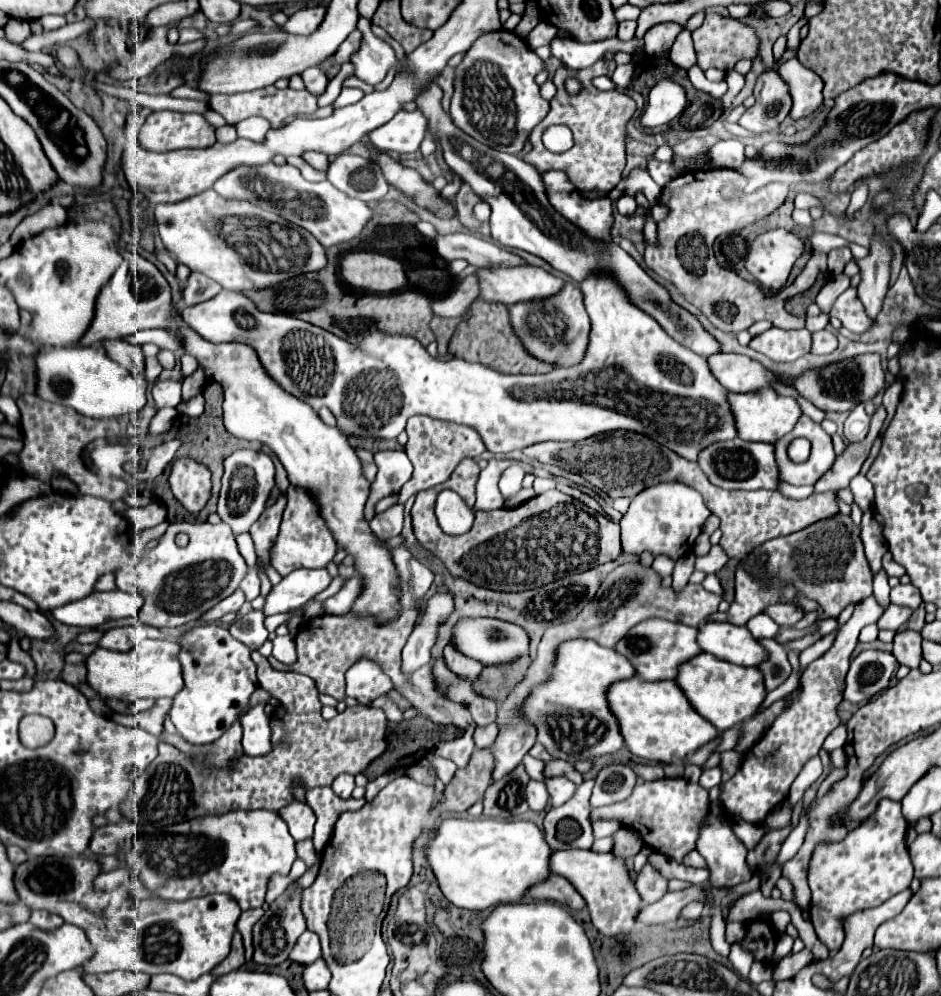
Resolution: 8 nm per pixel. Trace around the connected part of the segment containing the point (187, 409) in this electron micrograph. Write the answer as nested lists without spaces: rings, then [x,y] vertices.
[[[199,394],[186,401],[184,405],[178,405],[177,410],[180,414],[188,415],[188,417],[200,417],[205,410],[205,399]]]

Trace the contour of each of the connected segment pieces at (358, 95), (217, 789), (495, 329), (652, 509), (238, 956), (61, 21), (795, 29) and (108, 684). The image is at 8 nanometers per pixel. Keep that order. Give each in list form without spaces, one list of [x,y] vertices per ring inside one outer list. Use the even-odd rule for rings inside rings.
[[[344,87],[342,93],[336,97],[336,101],[332,103],[332,107],[338,109],[338,107],[350,105],[350,103],[358,103],[362,97],[364,97],[364,91],[362,91],[362,89],[356,89],[356,87]]]
[[[258,651],[252,653],[252,661],[258,667],[258,683],[272,697],[278,699],[278,707],[270,717],[272,729],[272,751],[262,757],[250,757],[242,753],[232,767],[210,767],[194,755],[184,755],[184,751],[172,747],[170,743],[158,745],[158,757],[148,765],[148,769],[136,779],[134,791],[130,799],[120,807],[122,813],[144,827],[170,827],[172,823],[184,823],[188,819],[200,819],[206,815],[222,815],[234,809],[272,809],[280,811],[280,807],[292,803],[296,797],[292,787],[298,783],[306,791],[312,787],[330,787],[332,781],[340,773],[358,775],[362,773],[376,757],[386,751],[386,715],[382,709],[372,705],[354,705],[346,707],[344,713],[338,713],[334,719],[326,721],[320,715],[318,705],[318,689],[310,677],[304,677],[294,671],[276,671],[270,667],[268,659]]]
[[[478,299],[472,305],[472,311],[468,313],[468,319],[464,319],[454,337],[450,339],[448,351],[458,357],[458,359],[466,359],[472,363],[482,363],[482,365],[490,365],[496,371],[502,373],[548,373],[554,371],[556,365],[544,363],[542,359],[536,359],[534,355],[528,355],[526,347],[522,347],[518,335],[512,331],[510,325],[510,315],[508,315],[508,307],[502,303],[486,303],[484,299]],[[488,341],[490,341],[490,353],[488,353]]]
[[[660,483],[648,487],[632,499],[628,513],[620,519],[622,551],[634,557],[650,551],[654,557],[668,555],[672,561],[678,561],[692,553],[694,541],[700,535],[708,515],[710,511],[704,505],[702,495],[684,483]]]
[[[236,933],[232,939],[232,951],[230,955],[212,971],[212,975],[220,977],[220,975],[228,975],[236,969],[240,969],[244,965],[244,945],[242,945],[242,935]]]
[[[46,15],[46,17],[40,19],[40,23],[44,25],[46,31],[50,31],[50,29],[60,29],[60,27],[66,25],[66,17],[64,17],[64,15]]]
[[[803,15],[799,21],[790,29],[787,34],[787,48],[798,51],[801,39],[799,36],[800,29],[808,23],[808,18]]]
[[[146,639],[134,649],[126,653],[116,653],[108,649],[96,649],[86,659],[88,669],[88,683],[96,689],[102,697],[114,697],[122,701],[136,701],[136,699],[160,699],[160,697],[174,697],[184,687],[182,667],[178,661],[180,645],[170,641],[154,641]]]

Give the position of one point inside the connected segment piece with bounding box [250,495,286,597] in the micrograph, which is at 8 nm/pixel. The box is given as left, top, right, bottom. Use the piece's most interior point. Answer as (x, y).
(264, 531)

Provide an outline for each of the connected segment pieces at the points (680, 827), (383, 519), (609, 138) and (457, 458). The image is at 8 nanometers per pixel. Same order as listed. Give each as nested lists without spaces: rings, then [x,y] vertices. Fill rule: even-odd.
[[[658,779],[648,781],[642,785],[636,785],[632,795],[622,801],[608,807],[592,809],[592,819],[598,817],[616,817],[626,827],[638,831],[646,845],[654,847],[658,853],[682,861],[682,857],[694,849],[700,829],[700,819],[708,813],[708,791],[700,787],[698,783],[688,783],[686,779]],[[638,787],[644,787],[638,795]]]
[[[398,503],[398,505],[390,507],[388,511],[378,513],[378,515],[370,521],[372,531],[374,531],[378,537],[382,535],[384,539],[392,539],[392,537],[400,535],[400,531],[402,531],[402,521],[404,521],[402,511],[404,511],[404,507],[402,507],[402,503]]]
[[[600,57],[592,67],[586,69],[570,69],[566,65],[560,65],[554,73],[554,85],[558,87],[558,93],[550,101],[550,113],[544,117],[544,121],[530,133],[530,143],[532,151],[524,155],[524,161],[534,165],[540,173],[550,171],[550,169],[560,169],[568,175],[572,185],[586,197],[586,199],[596,199],[600,195],[608,195],[616,183],[622,177],[622,171],[626,167],[626,125],[632,119],[636,111],[636,101],[628,97],[626,93],[620,91],[600,91],[592,85],[594,77],[608,75],[610,65],[606,57]],[[566,77],[578,77],[584,85],[582,93],[576,97],[570,97],[564,89],[564,79]],[[550,125],[568,125],[574,133],[574,147],[568,149],[566,153],[554,155],[550,153],[544,143],[542,143],[542,133]]]
[[[416,415],[412,419],[408,419],[406,425],[406,433],[408,433],[408,443],[406,443],[406,455],[410,457],[410,461],[414,463],[414,475],[412,479],[400,489],[398,499],[404,503],[410,495],[416,495],[420,491],[426,491],[434,485],[444,483],[450,473],[454,471],[454,467],[464,459],[476,459],[480,457],[486,447],[482,443],[482,439],[478,437],[478,433],[472,427],[464,427],[464,425],[456,425],[456,423],[448,423],[442,419],[428,419],[428,415]]]

